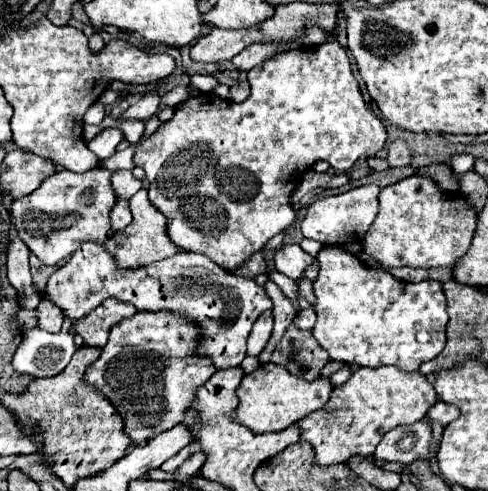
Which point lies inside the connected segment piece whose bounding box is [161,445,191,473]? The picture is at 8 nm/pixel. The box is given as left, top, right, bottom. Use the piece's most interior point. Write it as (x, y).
(174, 462)

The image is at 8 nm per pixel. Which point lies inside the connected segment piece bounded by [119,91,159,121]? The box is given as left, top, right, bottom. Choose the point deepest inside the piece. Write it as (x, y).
(146, 107)

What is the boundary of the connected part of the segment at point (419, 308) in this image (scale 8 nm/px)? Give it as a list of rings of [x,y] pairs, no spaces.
[[[323,247],[317,255],[317,261],[319,261],[319,279],[315,281],[315,295],[317,295],[317,303],[313,305],[315,311],[317,311],[317,323],[315,323],[315,329],[313,329],[313,335],[315,339],[321,343],[323,349],[327,349],[329,357],[333,361],[341,361],[341,363],[349,363],[349,365],[359,365],[359,367],[381,367],[381,365],[393,365],[401,371],[417,371],[421,363],[425,361],[431,361],[435,359],[443,347],[445,347],[445,327],[447,327],[447,305],[445,305],[445,295],[443,295],[443,287],[439,281],[419,281],[419,283],[407,283],[407,281],[399,281],[395,279],[389,271],[383,271],[383,269],[371,269],[367,267],[365,263],[361,263],[353,253],[341,249],[341,247]]]

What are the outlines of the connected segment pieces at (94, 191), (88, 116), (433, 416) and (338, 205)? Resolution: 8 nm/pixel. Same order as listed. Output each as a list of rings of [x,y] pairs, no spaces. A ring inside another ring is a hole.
[[[95,167],[87,173],[59,171],[47,177],[39,189],[23,199],[13,201],[11,215],[15,217],[15,227],[25,245],[35,253],[45,265],[57,265],[73,255],[83,243],[103,243],[109,235],[109,213],[117,201],[111,189],[111,171]]]
[[[95,103],[95,105],[91,105],[91,109],[87,109],[87,113],[85,113],[85,123],[89,123],[89,125],[99,125],[103,119],[105,119],[105,105],[101,105],[101,103]]]
[[[439,401],[439,403],[435,403],[435,405],[429,409],[427,417],[429,417],[431,421],[441,423],[441,425],[445,427],[445,425],[449,425],[451,421],[455,421],[455,419],[459,417],[459,409],[457,409],[455,405],[449,405],[449,403]]]
[[[363,185],[335,197],[317,199],[307,207],[307,217],[301,223],[303,237],[315,239],[321,245],[343,245],[351,241],[363,241],[363,235],[367,233],[367,229],[371,227],[371,223],[379,213],[379,201],[377,201],[379,191],[381,189],[377,185]]]

